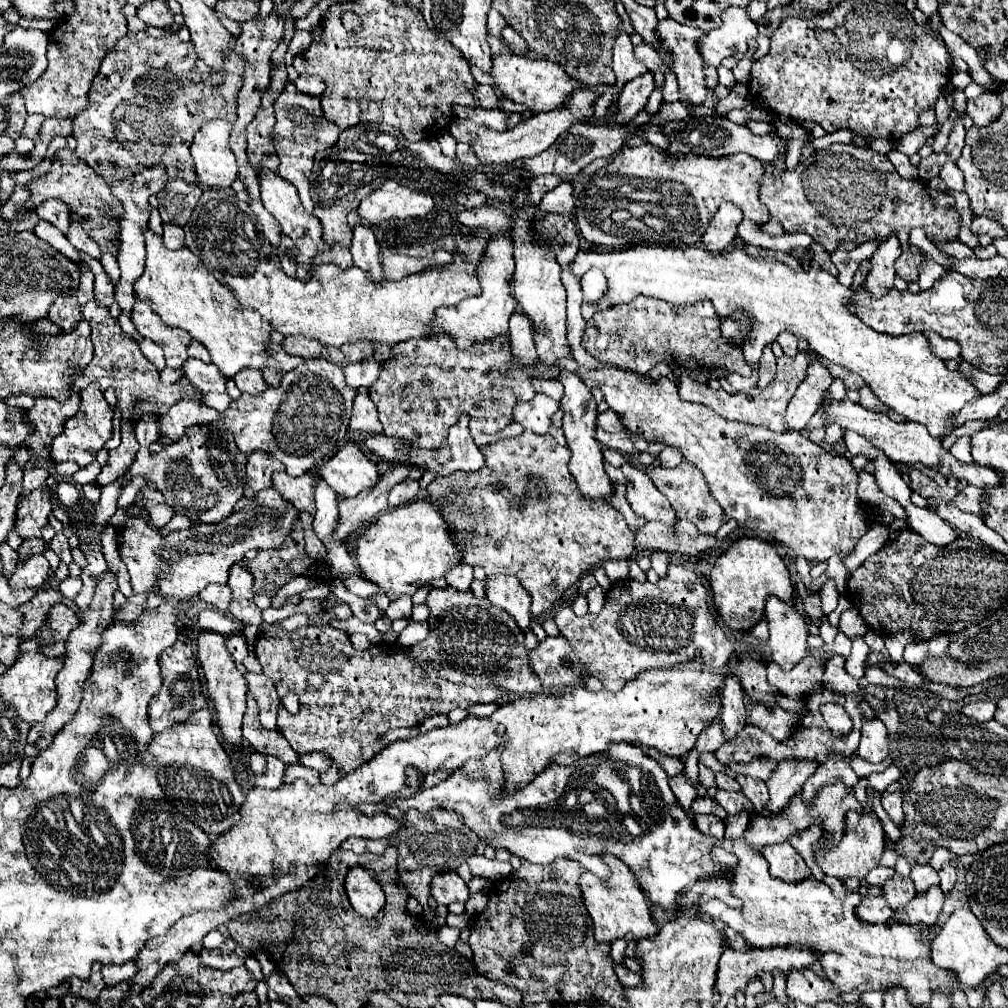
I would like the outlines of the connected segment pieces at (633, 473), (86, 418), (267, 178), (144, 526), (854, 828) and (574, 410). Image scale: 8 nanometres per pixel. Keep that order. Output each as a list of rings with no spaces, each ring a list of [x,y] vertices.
[[[623,463],[621,471],[627,479],[627,501],[631,509],[645,521],[661,521],[673,527],[677,523],[675,511],[667,503],[667,497],[651,483],[649,475],[631,463]]]
[[[95,381],[87,389],[83,389],[79,397],[81,397],[79,411],[65,421],[63,433],[57,435],[51,443],[51,459],[53,461],[75,461],[79,467],[85,467],[95,459],[95,453],[111,439],[113,411],[109,409],[103,397],[103,391],[99,389],[99,383]]]
[[[259,169],[259,183],[261,183],[261,201],[263,201],[265,209],[279,221],[283,235],[291,237],[297,243],[297,247],[299,247],[297,263],[301,267],[311,265],[311,259],[315,255],[331,251],[331,247],[323,241],[323,231],[321,231],[319,219],[313,213],[305,213],[305,209],[303,209],[303,205],[299,201],[299,195],[297,195],[297,191],[295,191],[295,187],[291,183],[283,181],[277,173],[265,171],[265,169]]]
[[[127,519],[119,529],[119,555],[131,575],[133,593],[153,595],[153,585],[157,581],[155,575],[159,571],[169,571],[155,553],[163,543],[165,537],[159,535],[151,523],[141,519]]]
[[[847,811],[845,833],[841,837],[839,847],[831,847],[831,851],[815,851],[815,861],[823,869],[825,875],[833,875],[841,881],[849,879],[849,877],[855,877],[861,881],[861,879],[865,879],[865,875],[871,869],[875,869],[879,865],[883,849],[885,849],[885,833],[883,833],[881,821],[869,811],[865,811],[865,813]]]
[[[559,369],[559,375],[555,377],[557,381],[563,383],[565,395],[561,397],[561,409],[563,409],[563,433],[567,439],[567,447],[571,449],[573,457],[569,461],[571,475],[577,481],[577,487],[581,495],[585,497],[607,497],[613,491],[613,483],[609,481],[603,461],[601,461],[601,443],[595,439],[595,419],[597,419],[597,403],[587,389],[587,385],[573,373]]]

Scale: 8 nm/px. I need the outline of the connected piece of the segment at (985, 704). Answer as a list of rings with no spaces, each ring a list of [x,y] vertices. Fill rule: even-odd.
[[[977,701],[977,703],[967,703],[963,707],[963,713],[975,721],[987,721],[993,719],[995,713],[995,703],[993,701]]]

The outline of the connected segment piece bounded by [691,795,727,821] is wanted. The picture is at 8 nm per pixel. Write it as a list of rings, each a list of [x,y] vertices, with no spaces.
[[[697,797],[695,801],[693,801],[693,805],[691,805],[691,811],[693,813],[711,813],[711,815],[717,815],[719,819],[727,819],[727,813],[723,811],[723,807],[719,807],[719,803],[715,803],[715,799],[713,797]]]

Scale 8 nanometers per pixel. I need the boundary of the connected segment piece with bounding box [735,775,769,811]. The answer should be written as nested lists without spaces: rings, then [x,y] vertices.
[[[737,775],[735,777],[737,783],[741,785],[741,793],[751,799],[751,803],[755,805],[755,811],[761,811],[765,807],[765,803],[769,801],[769,791],[767,791],[767,785],[765,781],[761,779],[753,779],[749,775]]]

